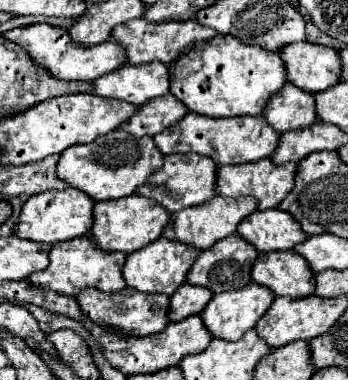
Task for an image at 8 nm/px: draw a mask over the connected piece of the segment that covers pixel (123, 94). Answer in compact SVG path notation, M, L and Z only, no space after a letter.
M163 63L123 65L93 83L93 93L99 97L123 99L143 105L149 99L169 93L169 71Z

